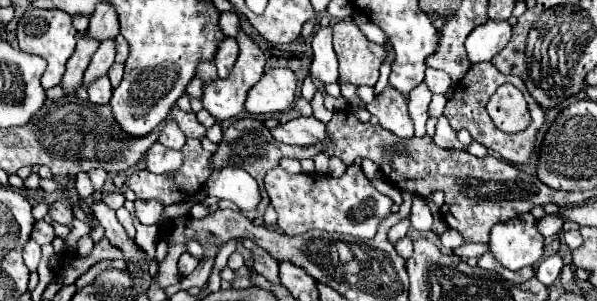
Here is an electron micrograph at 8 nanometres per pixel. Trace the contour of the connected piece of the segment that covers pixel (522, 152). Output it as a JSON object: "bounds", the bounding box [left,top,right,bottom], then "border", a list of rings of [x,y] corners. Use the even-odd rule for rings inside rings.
{"bounds":[444,62,544,164],"border":[[[478,62],[478,64],[474,64],[474,66],[466,72],[466,76],[454,86],[454,94],[452,94],[452,98],[448,100],[448,104],[446,104],[446,108],[444,108],[444,116],[448,118],[450,126],[452,126],[456,132],[462,130],[462,128],[466,128],[476,142],[484,144],[488,150],[500,154],[504,160],[508,160],[508,162],[512,162],[512,164],[524,164],[524,162],[530,160],[530,154],[532,154],[532,150],[534,150],[536,132],[538,132],[540,126],[544,124],[544,110],[534,102],[534,98],[532,98],[530,92],[526,90],[524,81],[518,76],[498,72],[498,70],[492,66],[492,62]],[[504,83],[511,83],[522,91],[526,102],[528,102],[528,112],[530,112],[530,116],[532,116],[530,126],[528,126],[526,130],[522,130],[522,132],[516,132],[516,134],[506,134],[506,132],[498,130],[498,128],[490,122],[490,118],[488,118],[488,114],[486,114],[486,108],[484,108],[486,102],[490,100],[490,96],[496,92],[496,88]]]}

